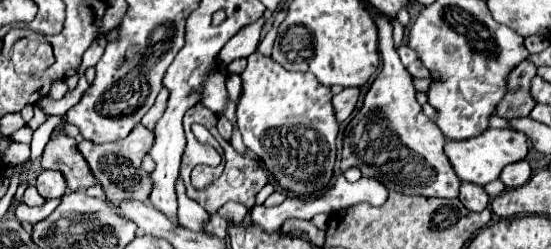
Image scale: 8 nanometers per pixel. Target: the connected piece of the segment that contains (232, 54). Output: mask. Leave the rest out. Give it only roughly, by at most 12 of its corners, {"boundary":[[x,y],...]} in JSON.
{"boundary":[[265,18],[242,27],[218,53],[226,67],[256,51]]}

